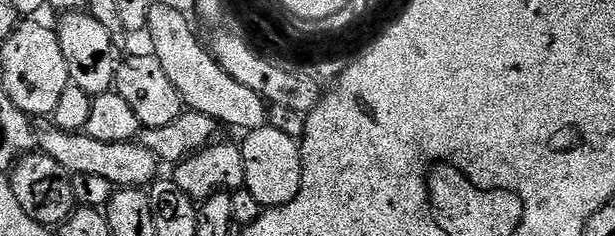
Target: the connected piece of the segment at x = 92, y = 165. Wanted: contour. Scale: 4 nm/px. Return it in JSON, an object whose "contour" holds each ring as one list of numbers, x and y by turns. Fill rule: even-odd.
{"contour":[[51,119,36,120,33,128,38,152,57,159,57,163,61,163,61,167,69,175,101,175,101,179,109,179,113,187,138,189,150,186,156,180,155,172,161,169,161,162,153,153,135,141,101,143,90,137,86,131,61,131,61,127,57,127]]}

